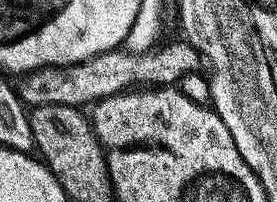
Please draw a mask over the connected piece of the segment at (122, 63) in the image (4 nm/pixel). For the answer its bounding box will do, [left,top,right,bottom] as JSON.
[17,38,200,109]

